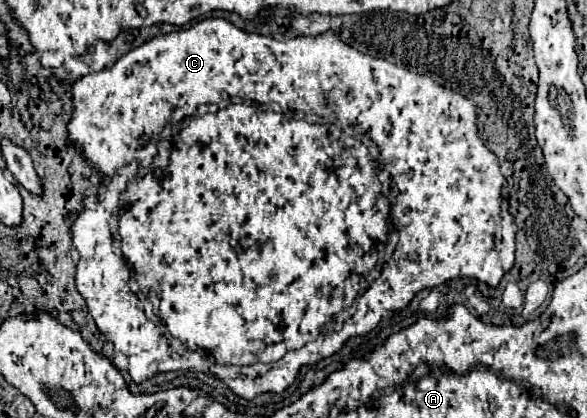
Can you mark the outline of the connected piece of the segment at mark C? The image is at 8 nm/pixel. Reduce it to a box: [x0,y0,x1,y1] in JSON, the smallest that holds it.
[67,19,517,401]

